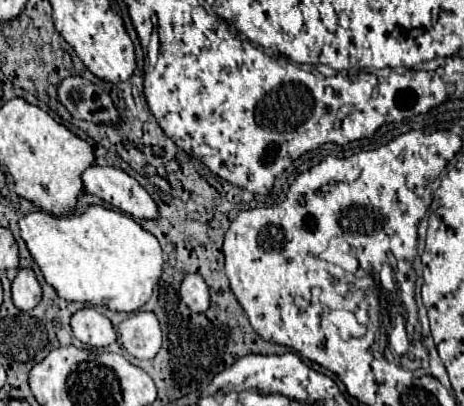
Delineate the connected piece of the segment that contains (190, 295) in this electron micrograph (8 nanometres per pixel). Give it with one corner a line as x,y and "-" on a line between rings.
189,274
181,286
181,298
191,312
203,314
209,308
209,288
199,274

